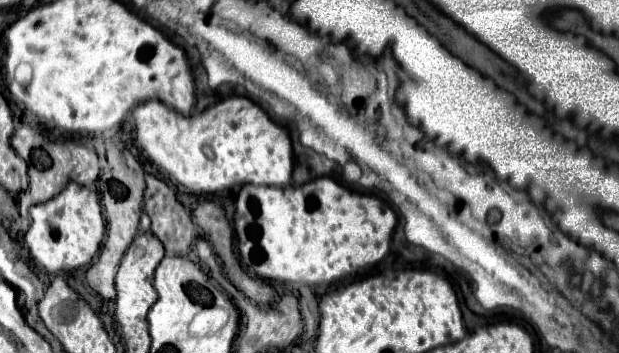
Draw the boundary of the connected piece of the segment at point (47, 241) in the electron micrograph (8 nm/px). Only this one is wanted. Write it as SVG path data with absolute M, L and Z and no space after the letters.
M70 183L54 199L34 205L30 209L32 225L26 233L26 245L36 263L40 263L48 273L72 271L84 267L92 261L100 249L104 237L104 217L98 193L94 189Z

